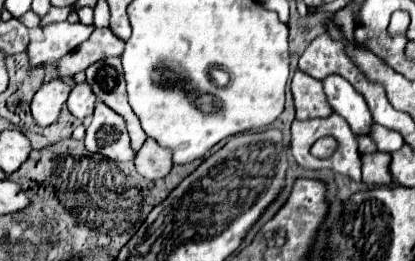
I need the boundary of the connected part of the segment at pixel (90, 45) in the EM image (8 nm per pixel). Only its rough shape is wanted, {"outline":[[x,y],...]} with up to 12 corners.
{"outline":[[94,29],[76,51],[60,59],[74,75],[100,59],[118,57],[124,41],[110,29]]}

